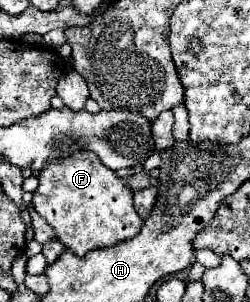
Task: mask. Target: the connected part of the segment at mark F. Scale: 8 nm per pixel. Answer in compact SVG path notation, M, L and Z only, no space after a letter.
M75 153L61 161L47 163L39 173L33 207L53 227L57 239L77 257L131 239L143 227L143 219L133 209L133 193L115 171L107 169L99 157L95 157L95 153Z

